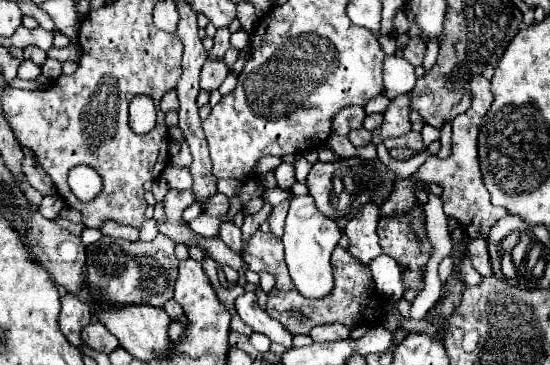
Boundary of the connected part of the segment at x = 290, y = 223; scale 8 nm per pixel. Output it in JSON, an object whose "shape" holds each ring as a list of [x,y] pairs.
{"shape":[[[275,187],[273,189],[264,189],[262,198],[267,200],[272,206],[276,206],[281,201],[289,199],[291,208],[285,220],[285,234],[283,234],[283,244],[285,244],[285,262],[289,266],[289,274],[297,290],[307,296],[307,298],[319,298],[327,296],[329,290],[333,288],[333,268],[331,268],[331,254],[335,246],[341,240],[341,228],[333,218],[323,216],[311,196],[290,197],[287,189]]]}

